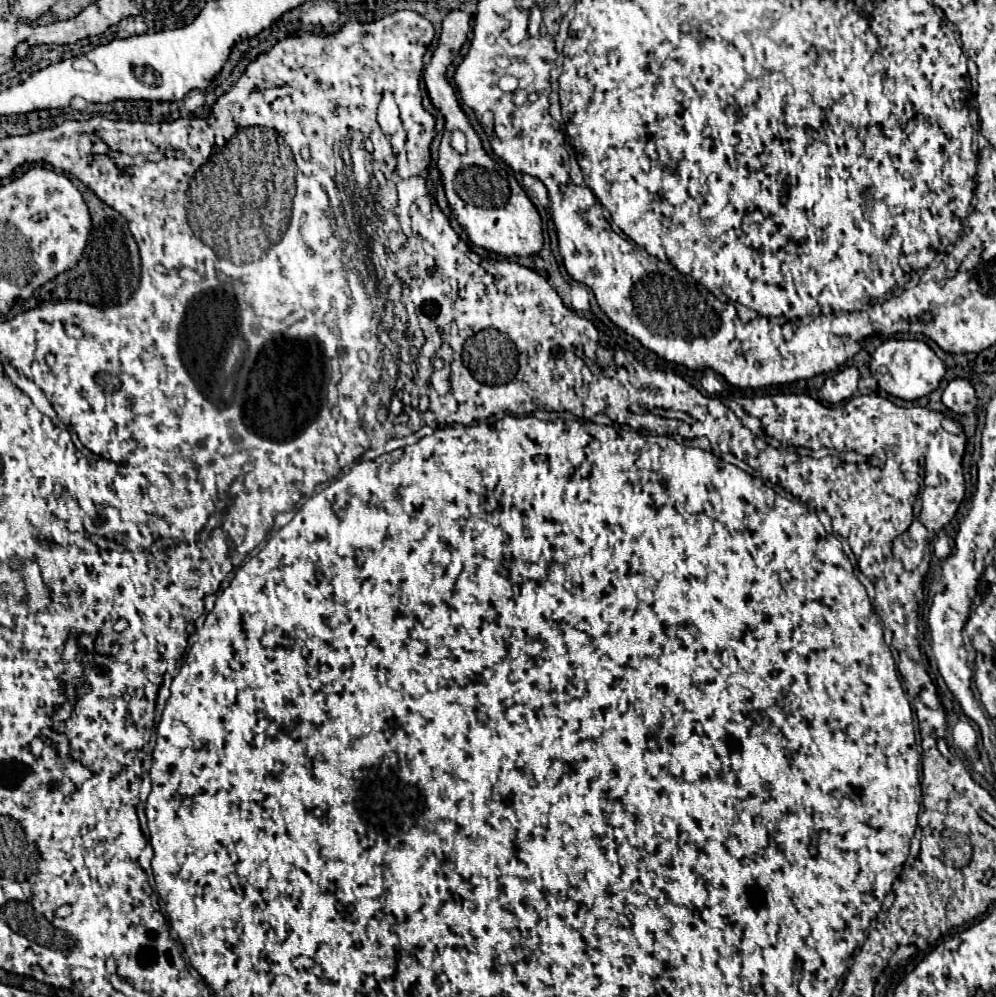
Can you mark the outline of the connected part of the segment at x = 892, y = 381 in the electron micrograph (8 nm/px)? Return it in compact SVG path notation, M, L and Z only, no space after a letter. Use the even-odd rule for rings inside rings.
M888 339L872 353L870 371L872 371L872 377L876 377L882 391L904 401L914 401L932 393L940 385L946 373L946 367L940 361L940 357L936 357L936 353L924 341Z

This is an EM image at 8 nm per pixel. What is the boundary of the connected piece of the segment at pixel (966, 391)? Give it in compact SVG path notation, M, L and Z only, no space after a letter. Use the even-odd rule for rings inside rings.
M952 379L942 393L942 403L956 415L966 415L976 409L978 399L976 399L976 393L974 393L974 387L970 385L970 381Z

